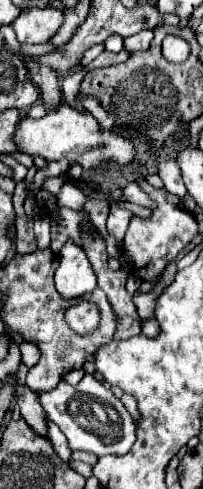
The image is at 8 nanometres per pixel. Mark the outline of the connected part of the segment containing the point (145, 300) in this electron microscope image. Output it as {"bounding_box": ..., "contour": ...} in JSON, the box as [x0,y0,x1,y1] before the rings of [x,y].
{"bounding_box":[133,262,177,320],"contour":[[[171,262],[171,264],[167,266],[167,270],[163,272],[161,280],[153,286],[153,290],[151,290],[151,292],[147,292],[147,294],[139,294],[139,296],[135,296],[135,298],[133,298],[133,302],[135,302],[135,306],[137,306],[137,312],[139,312],[139,316],[141,316],[143,320],[147,320],[147,318],[155,316],[157,298],[159,298],[159,296],[161,296],[161,292],[171,284],[171,280],[175,278],[175,272],[177,272],[177,262]]]}

